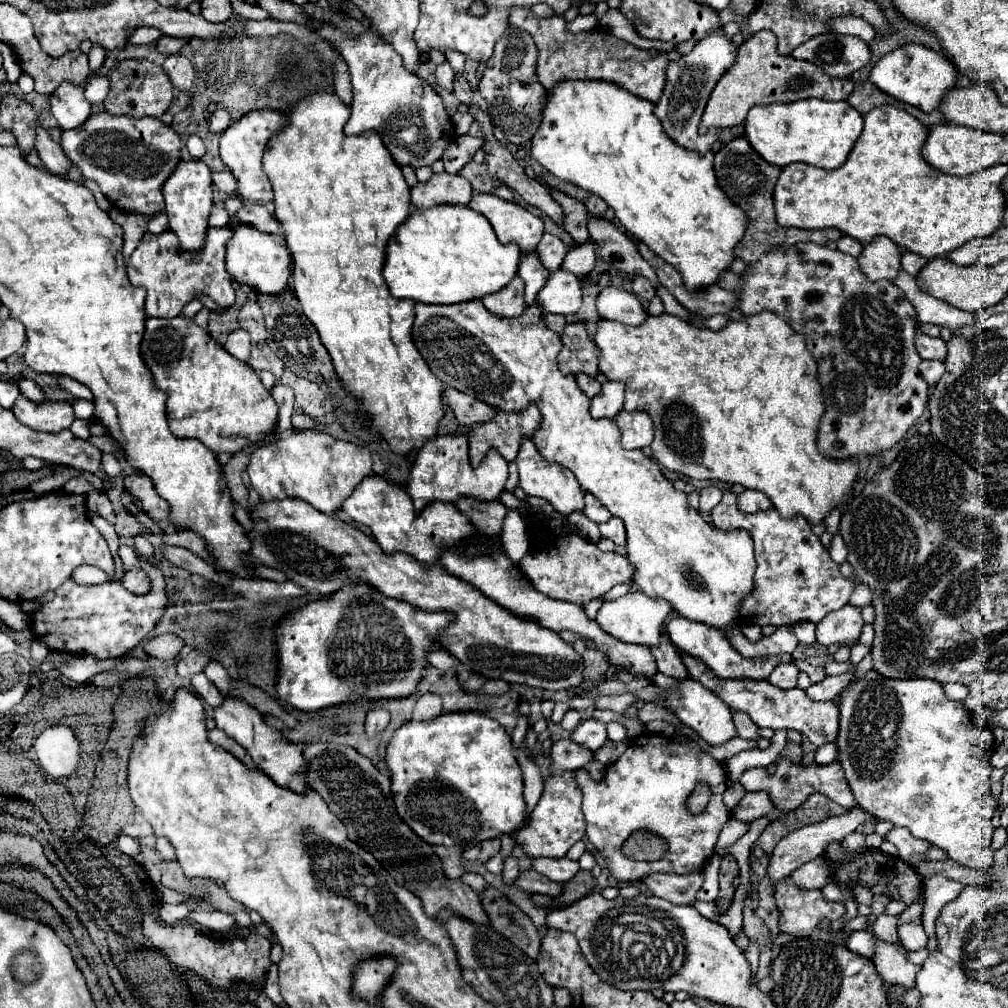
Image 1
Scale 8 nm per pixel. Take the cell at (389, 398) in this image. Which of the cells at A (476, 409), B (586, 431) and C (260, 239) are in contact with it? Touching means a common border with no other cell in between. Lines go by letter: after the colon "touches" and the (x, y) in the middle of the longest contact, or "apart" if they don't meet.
A: touches (442, 396)
B: touches (419, 351)
C: touches (291, 256)

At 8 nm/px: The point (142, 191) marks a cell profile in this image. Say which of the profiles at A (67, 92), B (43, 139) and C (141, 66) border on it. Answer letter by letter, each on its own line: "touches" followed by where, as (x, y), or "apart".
A: touches (79, 126)
B: touches (66, 154)
C: touches (127, 114)

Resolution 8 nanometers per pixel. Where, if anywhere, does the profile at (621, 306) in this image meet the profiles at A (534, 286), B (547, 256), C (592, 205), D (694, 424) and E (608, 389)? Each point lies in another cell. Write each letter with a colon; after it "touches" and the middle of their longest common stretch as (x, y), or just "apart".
A: apart
B: apart
C: apart
D: touches (624, 322)
E: apart

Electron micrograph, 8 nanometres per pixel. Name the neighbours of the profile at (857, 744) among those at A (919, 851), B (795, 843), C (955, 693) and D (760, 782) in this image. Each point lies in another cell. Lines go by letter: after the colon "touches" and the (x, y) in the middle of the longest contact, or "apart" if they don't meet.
A: touches (913, 835)
B: touches (866, 812)
C: touches (947, 696)
D: touches (847, 782)

